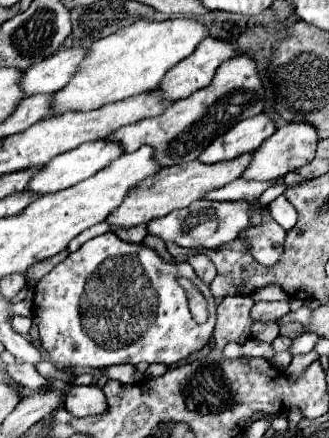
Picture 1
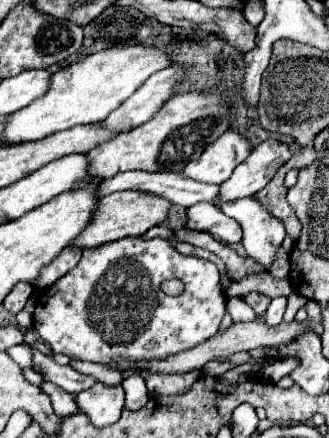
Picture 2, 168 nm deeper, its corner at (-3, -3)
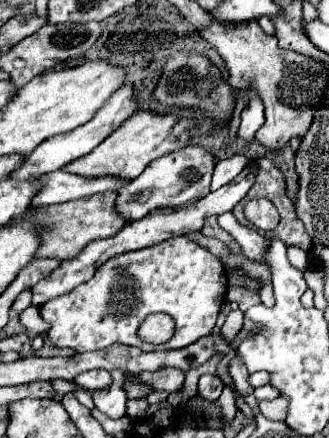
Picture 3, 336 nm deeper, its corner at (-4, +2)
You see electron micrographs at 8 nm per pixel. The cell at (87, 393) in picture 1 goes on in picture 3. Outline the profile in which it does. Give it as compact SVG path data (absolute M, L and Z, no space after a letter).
M115 371L113 373L113 385L103 391L93 393L95 407L109 415L111 419L119 419L127 413L127 397L123 393L123 373Z

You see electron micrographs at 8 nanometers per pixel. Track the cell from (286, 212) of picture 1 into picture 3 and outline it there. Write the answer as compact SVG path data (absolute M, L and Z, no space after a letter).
M289 247L287 249L287 257L291 261L291 265L295 265L297 269L305 271L309 267L309 261L307 261L307 253L303 249L297 249L297 247Z

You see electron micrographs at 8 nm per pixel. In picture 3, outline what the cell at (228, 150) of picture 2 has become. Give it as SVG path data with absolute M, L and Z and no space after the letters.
M189 145L189 147L177 149L175 153L167 153L159 159L151 161L151 165L147 165L147 169L137 179L129 181L129 185L125 185L123 189L117 191L115 211L127 221L135 221L135 219L143 219L153 209L159 209L159 207L175 209L189 201L201 199L209 193L213 169L215 169L213 155L209 151L205 151L203 147Z

